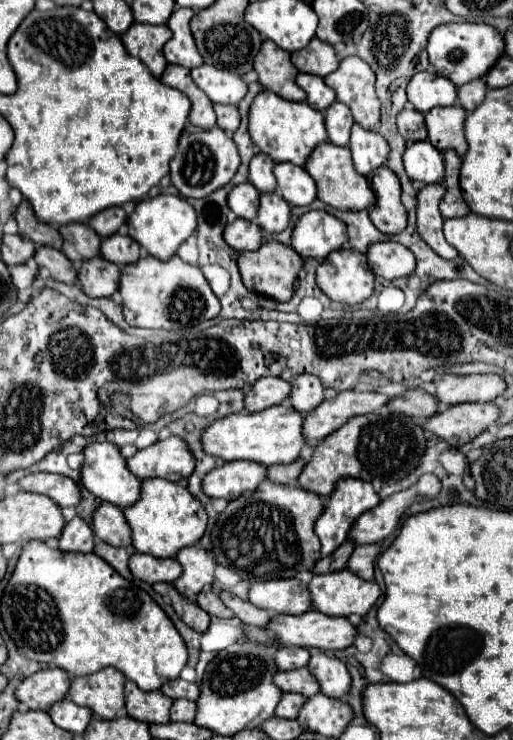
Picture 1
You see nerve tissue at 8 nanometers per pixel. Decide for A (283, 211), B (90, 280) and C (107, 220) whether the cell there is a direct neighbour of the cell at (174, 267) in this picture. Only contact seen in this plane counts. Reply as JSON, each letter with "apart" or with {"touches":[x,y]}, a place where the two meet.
{"A":"apart","B":{"touches":[119,278]},"C":"apart"}

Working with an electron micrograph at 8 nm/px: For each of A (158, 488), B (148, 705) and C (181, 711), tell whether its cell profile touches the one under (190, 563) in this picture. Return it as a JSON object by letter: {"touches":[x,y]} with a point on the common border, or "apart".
{"A":{"touches":[185,546]},"B":"apart","C":"apart"}

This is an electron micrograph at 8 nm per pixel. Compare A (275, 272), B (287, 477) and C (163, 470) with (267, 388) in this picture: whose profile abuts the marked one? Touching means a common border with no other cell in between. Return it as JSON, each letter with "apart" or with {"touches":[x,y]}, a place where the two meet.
{"A":"apart","B":"apart","C":"apart"}

